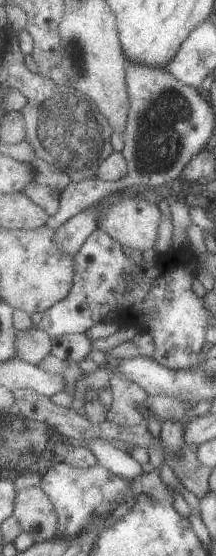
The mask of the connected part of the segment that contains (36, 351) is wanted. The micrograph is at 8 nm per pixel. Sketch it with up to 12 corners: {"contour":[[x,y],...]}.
{"contour":[[43,327],[18,332],[18,355],[38,366],[53,353]]}

